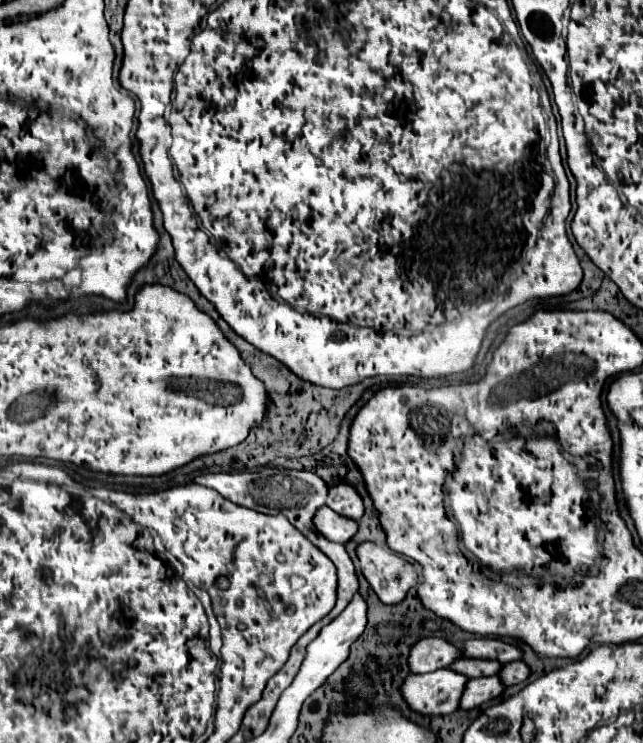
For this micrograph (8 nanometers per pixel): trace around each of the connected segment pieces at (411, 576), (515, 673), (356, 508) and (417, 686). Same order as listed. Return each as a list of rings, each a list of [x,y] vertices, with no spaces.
[[[366,541],[356,547],[356,555],[360,559],[362,575],[386,605],[400,603],[408,589],[418,583],[416,569],[404,561],[402,555],[388,551],[388,547]]]
[[[512,661],[512,663],[506,663],[502,665],[498,677],[502,679],[502,685],[504,687],[510,687],[510,685],[518,685],[522,681],[526,681],[530,675],[530,669],[522,663],[522,661]]]
[[[338,483],[338,485],[330,487],[326,505],[334,513],[338,513],[342,517],[348,517],[348,519],[354,519],[354,521],[358,521],[364,515],[362,497],[358,495],[358,491],[354,487],[350,487],[346,483]]]
[[[438,669],[426,675],[408,675],[400,693],[408,707],[420,715],[450,715],[458,709],[468,679],[452,669]]]

